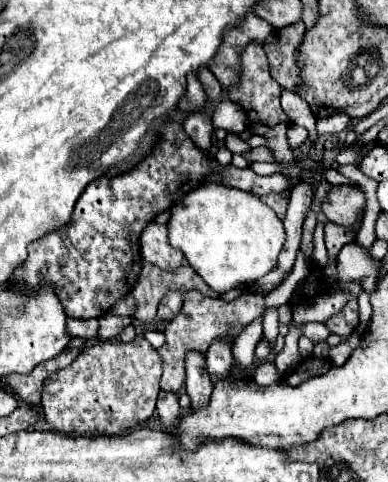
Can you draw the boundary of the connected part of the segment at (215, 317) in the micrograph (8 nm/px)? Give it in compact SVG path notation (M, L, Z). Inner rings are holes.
M187 291L185 293L185 303L179 315L167 323L165 327L165 345L157 349L157 353L163 359L163 377L161 377L161 389L177 393L183 383L185 383L185 357L189 351L199 351L207 353L209 345L215 339L227 339L233 343L237 335L257 317L261 317L265 311L265 297L259 293L243 293L235 301L227 303L223 299L211 299L201 295L199 291Z

